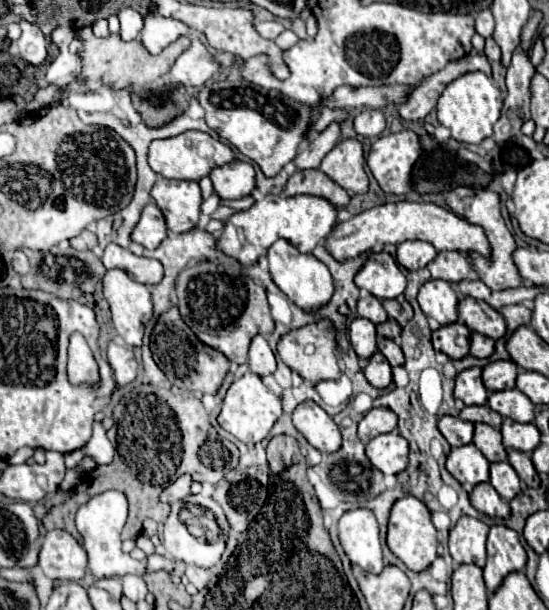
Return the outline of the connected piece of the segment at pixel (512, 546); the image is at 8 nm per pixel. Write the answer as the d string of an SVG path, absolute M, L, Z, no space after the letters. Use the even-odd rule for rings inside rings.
M492 525L488 533L488 559L484 565L484 581L488 593L494 593L510 571L522 571L526 551L520 545L518 533L506 525Z

